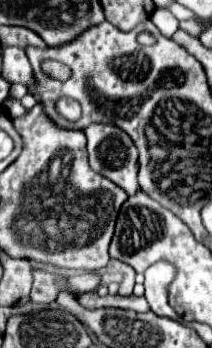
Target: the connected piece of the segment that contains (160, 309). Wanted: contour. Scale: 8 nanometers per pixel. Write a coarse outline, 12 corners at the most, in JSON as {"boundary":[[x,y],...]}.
{"boundary":[[170,263],[144,273],[144,297],[156,315],[180,319],[168,305]]}

